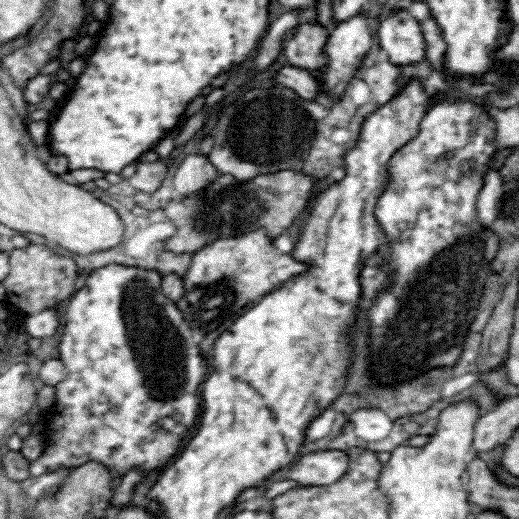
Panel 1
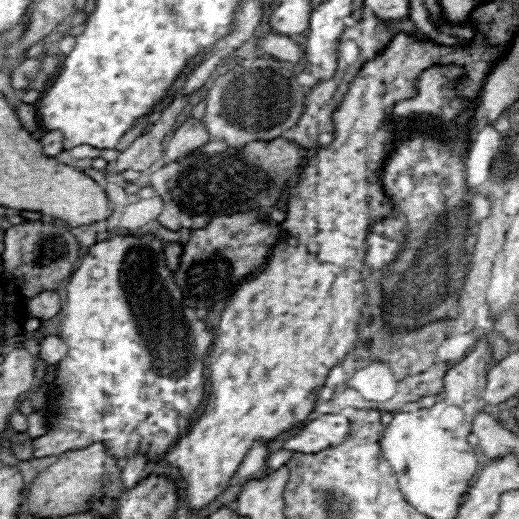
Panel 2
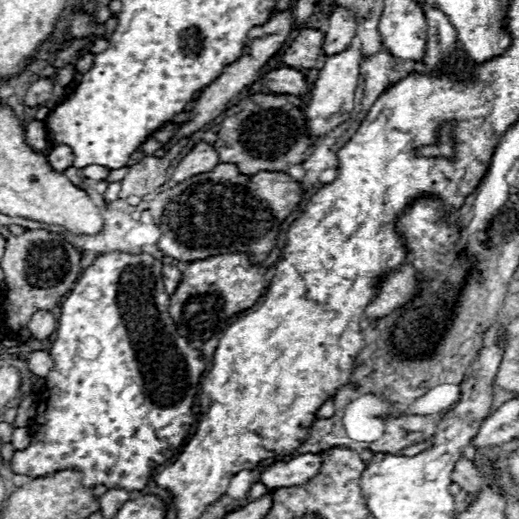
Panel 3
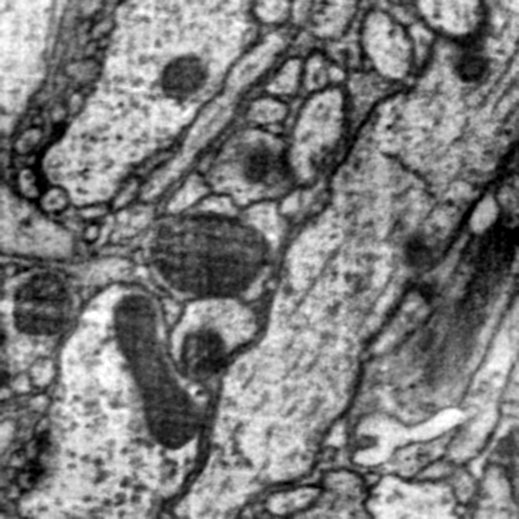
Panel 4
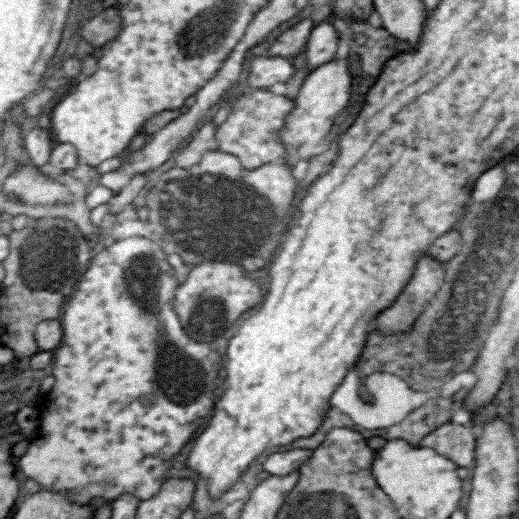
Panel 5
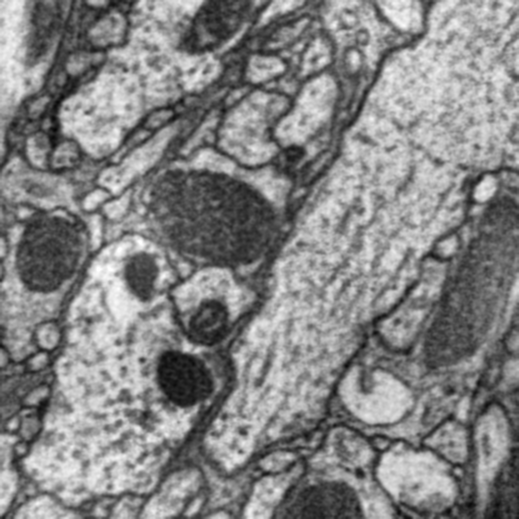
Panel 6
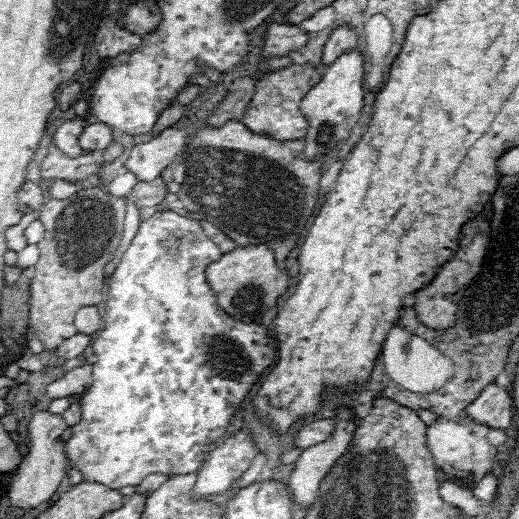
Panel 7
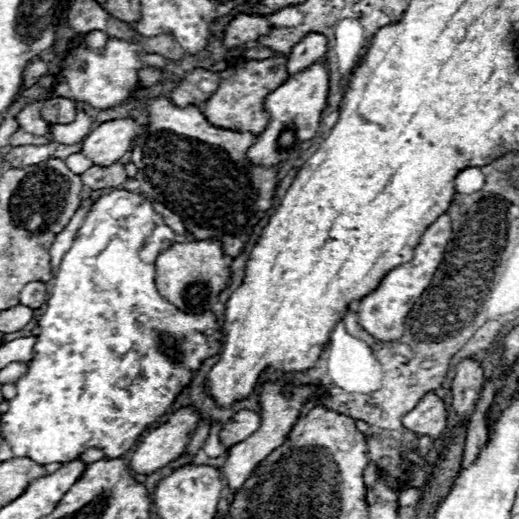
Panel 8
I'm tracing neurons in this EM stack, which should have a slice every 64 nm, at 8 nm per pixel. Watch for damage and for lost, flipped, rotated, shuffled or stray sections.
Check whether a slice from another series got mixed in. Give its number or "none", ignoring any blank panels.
none

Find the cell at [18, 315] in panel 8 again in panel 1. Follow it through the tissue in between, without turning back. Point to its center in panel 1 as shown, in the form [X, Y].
[54, 371]

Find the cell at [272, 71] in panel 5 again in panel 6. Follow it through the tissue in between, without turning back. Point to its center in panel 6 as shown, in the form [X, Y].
[258, 68]

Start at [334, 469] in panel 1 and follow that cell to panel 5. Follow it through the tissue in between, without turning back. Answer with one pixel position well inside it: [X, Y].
[278, 465]

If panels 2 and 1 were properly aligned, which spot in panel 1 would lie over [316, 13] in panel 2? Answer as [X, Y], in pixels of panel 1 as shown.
[330, 46]

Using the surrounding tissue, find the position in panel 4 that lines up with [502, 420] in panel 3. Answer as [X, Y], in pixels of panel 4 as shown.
[506, 440]

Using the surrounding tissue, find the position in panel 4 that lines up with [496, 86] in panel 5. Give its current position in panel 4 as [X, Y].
[485, 119]

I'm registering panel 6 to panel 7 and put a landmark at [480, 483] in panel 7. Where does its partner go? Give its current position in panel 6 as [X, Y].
[434, 515]

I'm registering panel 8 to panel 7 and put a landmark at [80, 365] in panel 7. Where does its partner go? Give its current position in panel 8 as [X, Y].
[22, 338]

